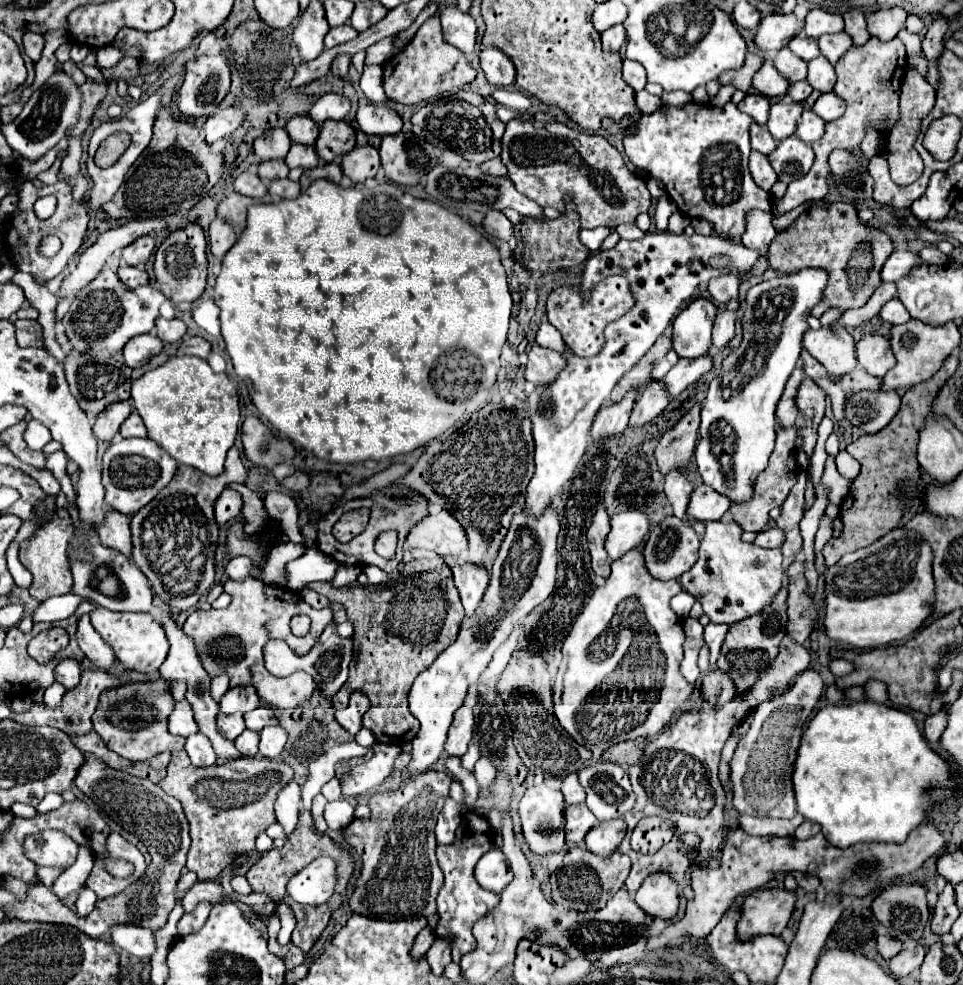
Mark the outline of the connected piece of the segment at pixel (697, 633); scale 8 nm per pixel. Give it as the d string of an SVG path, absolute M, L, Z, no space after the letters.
M688 617L683 623L683 630L686 637L703 638L704 627L697 619Z

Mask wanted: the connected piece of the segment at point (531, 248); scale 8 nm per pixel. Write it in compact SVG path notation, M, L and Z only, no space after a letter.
M566 198L566 214L562 218L524 218L520 224L514 224L514 238L516 238L516 250L514 250L514 260L522 264L522 268L538 274L548 274L556 270L568 270L580 266L588 256L590 250L578 240L578 214L574 212L574 204Z

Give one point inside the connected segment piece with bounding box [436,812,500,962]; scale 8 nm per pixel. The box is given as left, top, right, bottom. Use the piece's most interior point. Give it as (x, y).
(461, 902)

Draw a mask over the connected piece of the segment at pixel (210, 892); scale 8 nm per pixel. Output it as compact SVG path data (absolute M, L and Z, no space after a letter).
M202 880L202 882L196 882L182 898L182 906L184 906L184 912L192 912L196 908L198 902L210 902L212 906L214 904L220 904L224 902L224 894L222 894L222 884L216 882L216 880Z

